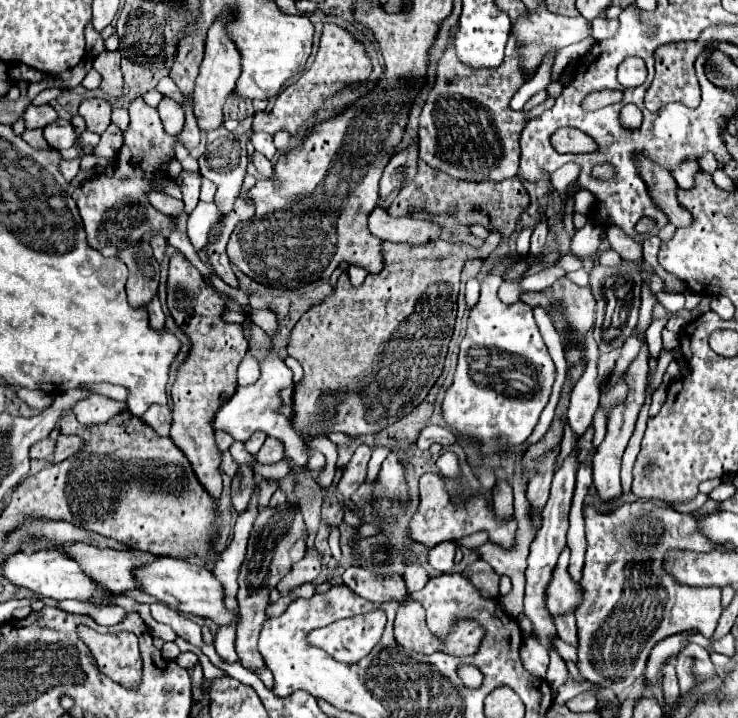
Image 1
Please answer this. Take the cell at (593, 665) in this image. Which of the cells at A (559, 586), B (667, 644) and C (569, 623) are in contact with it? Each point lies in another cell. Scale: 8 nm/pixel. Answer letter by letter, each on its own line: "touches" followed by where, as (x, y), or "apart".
A: touches (582, 597)
B: touches (660, 641)
C: touches (576, 628)

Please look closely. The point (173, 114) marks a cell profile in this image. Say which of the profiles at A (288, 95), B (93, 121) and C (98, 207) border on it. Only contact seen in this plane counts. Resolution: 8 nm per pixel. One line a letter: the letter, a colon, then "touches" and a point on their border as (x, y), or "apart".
A: apart
B: apart
C: touches (162, 124)

